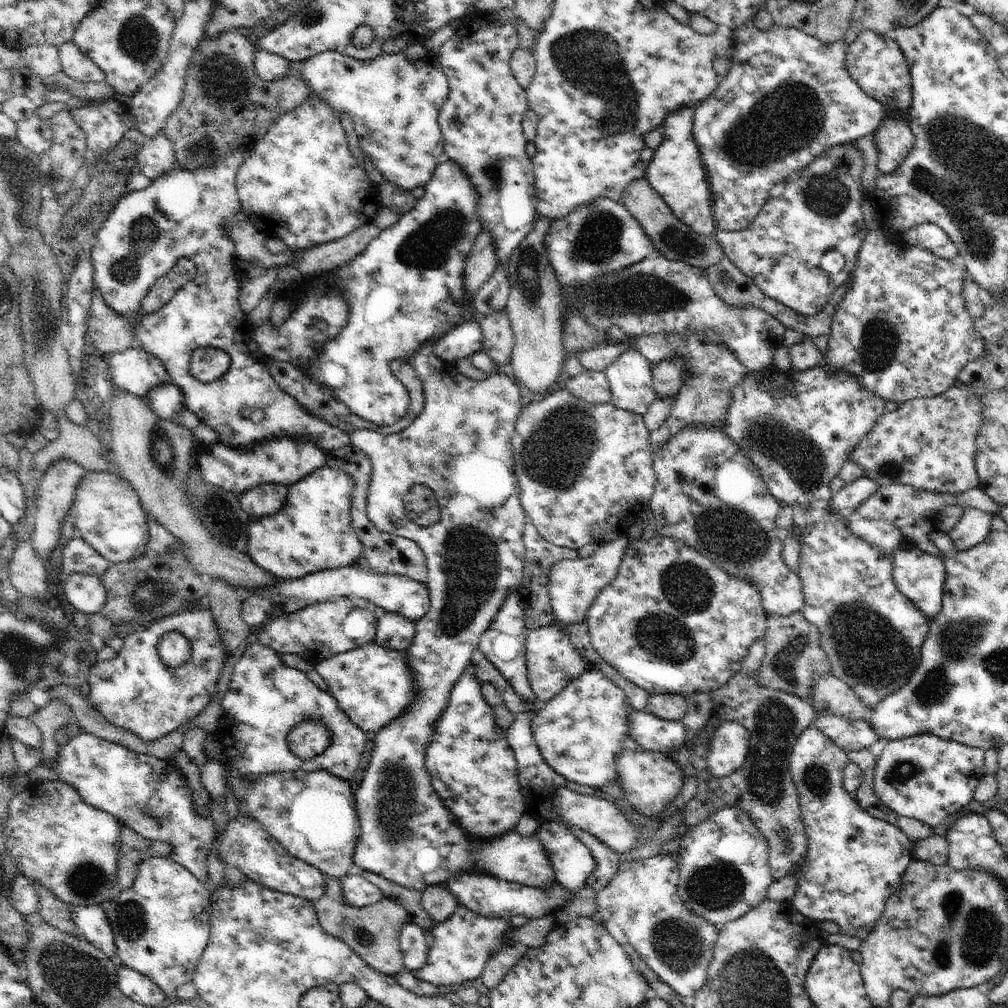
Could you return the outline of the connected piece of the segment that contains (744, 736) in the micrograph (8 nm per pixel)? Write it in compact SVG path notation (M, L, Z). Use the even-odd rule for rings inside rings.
M722 721L710 737L706 759L708 772L716 778L726 778L736 772L750 752L749 732L736 721Z

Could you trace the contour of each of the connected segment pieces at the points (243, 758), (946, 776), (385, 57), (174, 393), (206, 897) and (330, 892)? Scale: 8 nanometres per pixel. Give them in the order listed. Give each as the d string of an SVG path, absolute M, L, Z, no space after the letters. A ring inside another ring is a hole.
M257 642L249 645L235 664L216 730L217 740L224 746L223 760L248 780L298 769L306 772L326 770L338 778L352 780L360 766L360 754L366 746L364 731L348 718L328 691L316 687L305 672L284 664L280 656L272 648ZM310 718L324 722L332 736L330 746L320 756L305 761L292 754L288 734L300 722Z
M914 735L902 739L892 739L876 761L873 772L872 790L876 798L890 810L928 824L938 826L946 816L960 812L974 796L980 778L984 776L985 750L952 740L944 740L936 735Z
M422 43L412 44L396 54L380 54L374 60L358 60L339 52L323 52L307 60L299 76L306 82L311 96L328 102L338 116L350 116L358 135L359 147L372 160L384 180L392 182L402 191L428 184L436 166L445 156L444 138L438 116L450 92L438 52L428 50Z
M174 381L152 388L152 392L148 392L148 396L143 400L156 412L160 420L168 420L168 422L173 422L172 418L186 408L184 394L180 392L180 388L174 384Z
M154 857L148 858L148 860L144 860L144 862L140 862L138 864L138 870L136 872L136 878L134 878L134 882L132 886L121 892L117 897L111 898L105 907L106 916L108 916L109 923L112 927L112 932L114 935L114 940L116 943L116 957L115 960L117 963L128 966L128 968L132 968L132 970L136 970L148 977L148 980L152 980L164 994L168 997L175 997L176 988L178 986L191 981L192 976L198 966L198 962L200 960L200 956L204 952L204 949L207 945L208 936L210 936L210 912L211 912L211 892L207 890L204 886L204 883L200 882L196 876L192 874L187 868L184 868L182 864L178 864L174 862L174 860L169 857Z
M328 877L324 896L314 903L322 930L344 940L370 968L396 978L404 970L400 934L413 922L410 914L396 900L386 896L365 907L348 906L342 896L341 884L340 878Z

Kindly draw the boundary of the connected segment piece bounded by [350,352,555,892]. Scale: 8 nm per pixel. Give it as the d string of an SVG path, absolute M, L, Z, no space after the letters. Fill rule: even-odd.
M420 352L416 356L409 357L412 368L416 370L416 376L420 378L422 382L422 388L424 388L424 408L420 412L420 416L416 417L416 420L412 424L408 425L408 428L402 430L400 434L391 434L390 436L384 436L378 432L372 432L370 429L356 430L350 435L351 443L361 448L364 451L370 462L372 463L372 476L367 494L368 504L368 518L372 521L372 524L376 528L380 528L382 532L388 532L390 534L406 537L413 540L419 547L424 556L426 556L426 572L427 572L427 586L430 598L430 608L426 612L426 616L421 618L416 625L416 634L412 638L412 644L410 644L408 650L405 652L406 662L410 666L410 672L412 672L412 678L414 678L414 684L416 684L416 698L412 700L412 704L408 704L408 710L398 716L398 718L389 722L382 730L379 730L375 736L374 744L372 747L372 754L369 761L368 770L362 780L361 784L354 791L356 799L356 806L358 811L358 818L360 819L360 838L357 838L356 848L354 850L354 856L352 856L353 864L356 864L358 868L362 870L377 874L395 882L400 886L418 890L424 892L428 887L434 885L443 885L448 880L454 880L456 876L460 874L486 874L488 876L494 876L498 880L504 880L504 882L520 883L526 886L532 886L534 888L544 888L548 890L555 880L555 870L548 858L538 834L526 837L520 836L516 830L506 832L506 834L500 836L500 838L492 838L490 842L478 842L479 839L472 839L472 836L464 836L464 830L460 824L456 824L456 818L446 806L444 806L444 800L440 800L440 796L434 792L432 786L432 778L426 770L426 750L428 746L432 744L432 736L436 732L436 722L440 720L444 710L448 708L450 695L456 681L462 676L464 669L468 667L478 656L478 644L482 638L482 635L492 624L492 620L500 610L500 606L504 604L504 600L508 598L510 590L512 588L520 588L522 578L524 578L524 568L526 566L526 548L523 543L523 532L525 530L527 514L522 508L520 497L518 496L518 479L514 472L514 458L512 458L512 436L515 432L515 424L520 416L522 405L520 404L520 387L515 378L510 374L494 373L484 381L476 381L462 375L456 369L455 363L444 362L440 360L438 356L434 356L431 352ZM412 484L423 484L432 489L434 496L437 500L440 508L440 520L436 524L429 525L428 527L418 526L414 524L412 520L408 520L406 516L403 498L407 488Z

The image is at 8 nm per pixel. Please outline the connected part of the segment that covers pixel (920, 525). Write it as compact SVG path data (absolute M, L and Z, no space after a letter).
M892 483L878 488L872 496L869 496L868 500L865 500L857 508L855 516L868 520L882 519L891 522L894 526L897 526L898 530L902 531L907 542L924 550L924 552L928 552L928 554L940 556L940 558L945 560L946 557L942 556L942 551L930 545L928 535L937 529L937 518L940 512L942 512L944 508L950 508L950 506L960 506L960 508L963 509L974 507L992 515L996 515L1000 512L1001 508L999 504L996 504L993 498L990 498L990 496L984 492L982 485L968 492L962 492L962 494L956 495L930 492L914 488L912 485Z

